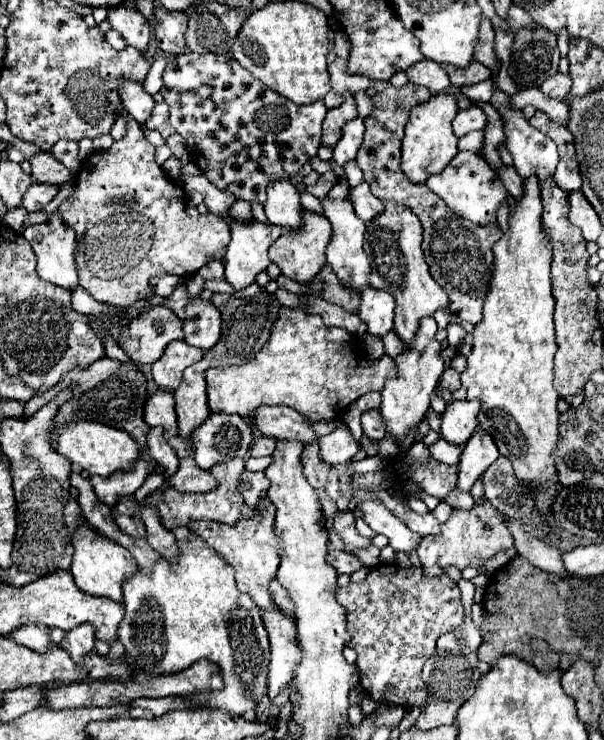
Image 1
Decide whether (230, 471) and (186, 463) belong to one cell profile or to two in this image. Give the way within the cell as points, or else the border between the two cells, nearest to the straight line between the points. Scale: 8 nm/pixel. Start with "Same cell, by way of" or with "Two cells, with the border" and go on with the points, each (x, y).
Two cells, with the border (167, 487), (174, 488), (175, 490), (184, 493), (205, 493), (216, 489), (218, 484)

